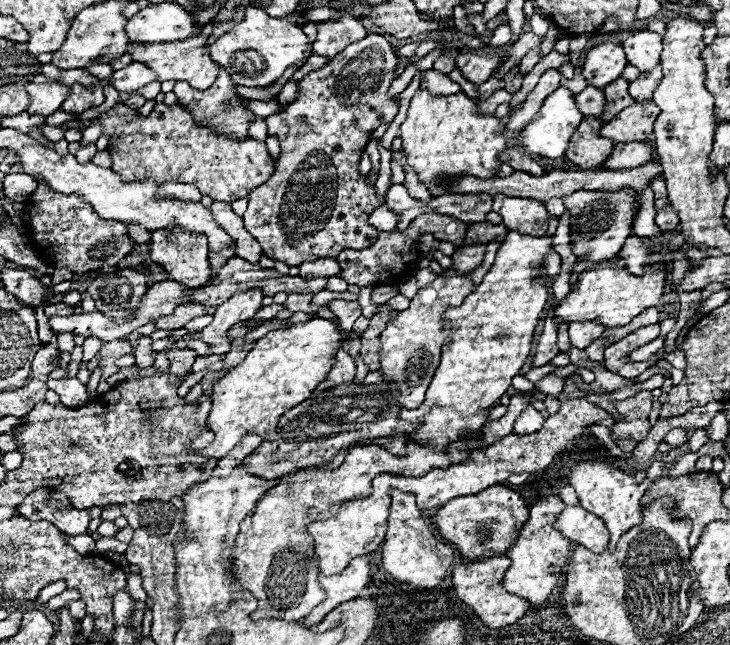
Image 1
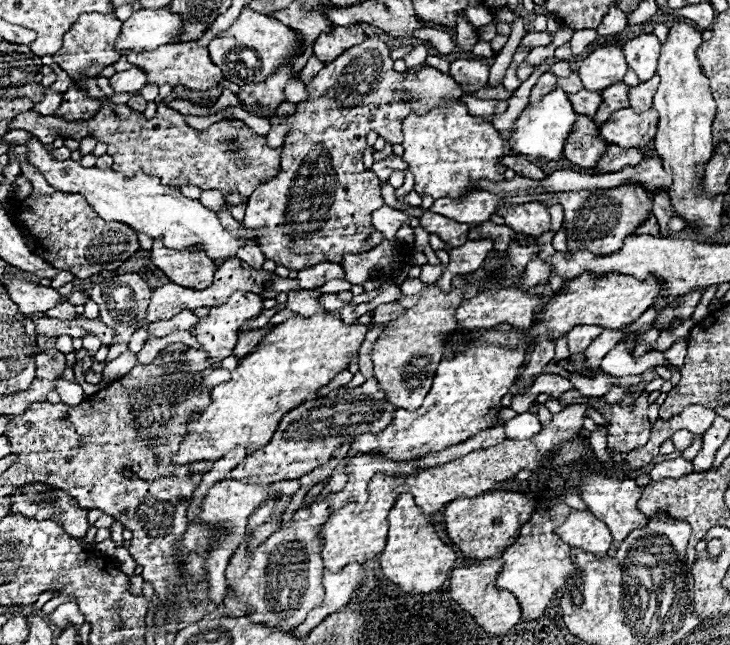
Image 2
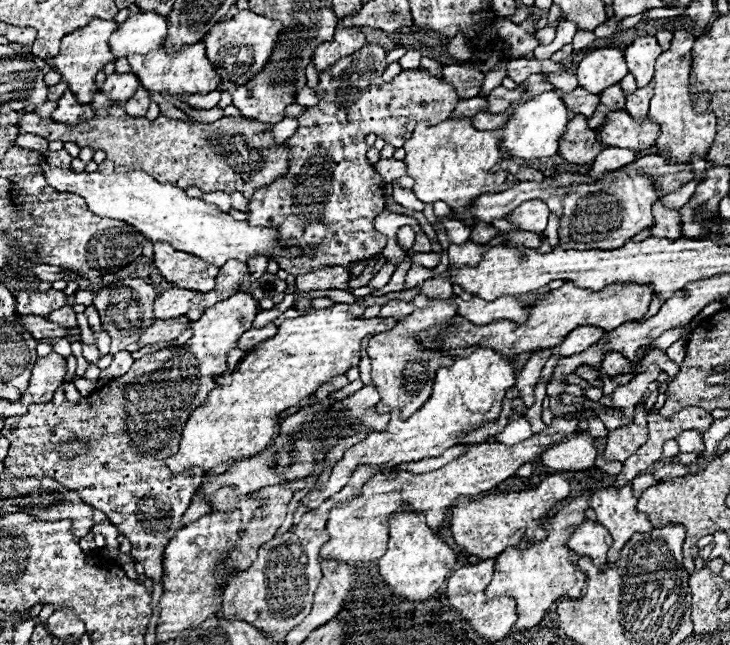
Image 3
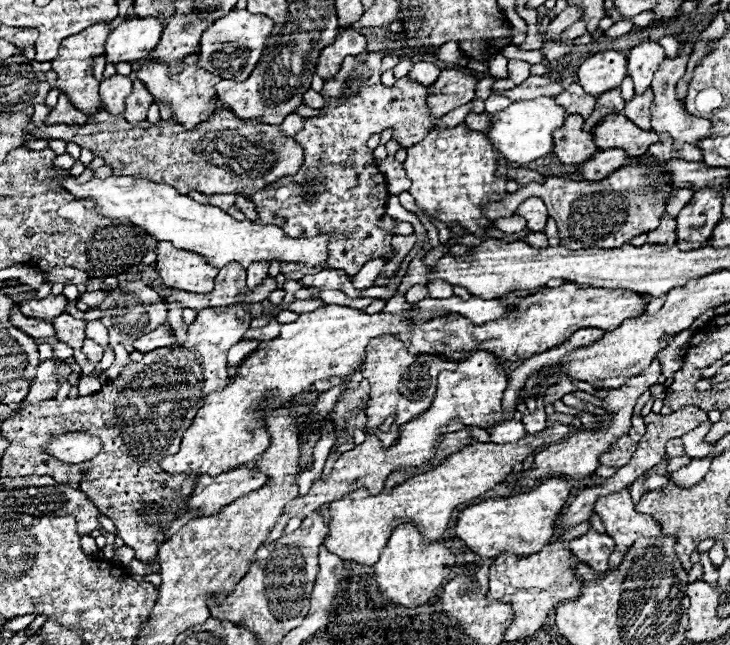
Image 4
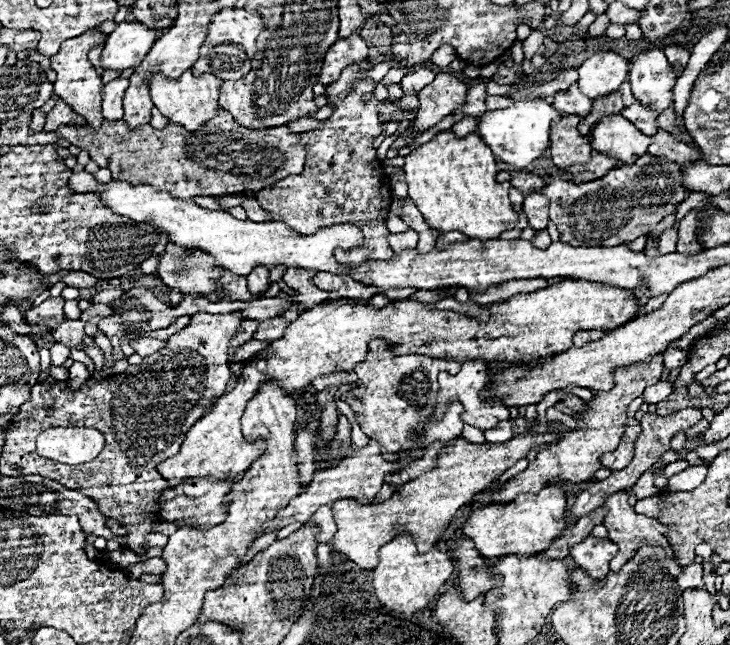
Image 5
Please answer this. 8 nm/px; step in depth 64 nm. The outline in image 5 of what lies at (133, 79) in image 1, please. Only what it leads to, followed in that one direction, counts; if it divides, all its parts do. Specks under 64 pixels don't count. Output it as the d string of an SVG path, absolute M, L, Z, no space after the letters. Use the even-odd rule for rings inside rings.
M116 78L102 88L102 118L104 120L122 120L122 98L128 88L128 78Z

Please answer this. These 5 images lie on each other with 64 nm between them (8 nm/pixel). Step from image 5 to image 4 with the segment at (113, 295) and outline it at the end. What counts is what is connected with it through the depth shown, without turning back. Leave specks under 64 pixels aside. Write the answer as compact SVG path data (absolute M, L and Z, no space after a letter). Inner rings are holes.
M98 290L98 292L84 292L84 294L80 294L78 300L84 302L84 304L88 304L90 308L96 308L104 296L106 296L104 290Z

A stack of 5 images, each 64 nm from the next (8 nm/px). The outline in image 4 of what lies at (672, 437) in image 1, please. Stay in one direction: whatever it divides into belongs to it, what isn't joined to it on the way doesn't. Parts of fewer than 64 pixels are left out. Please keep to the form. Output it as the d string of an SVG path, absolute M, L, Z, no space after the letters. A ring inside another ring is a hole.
M710 421L704 422L700 424L698 428L686 432L686 434L682 436L684 452L686 452L690 458L706 458L706 456L711 453L714 445L704 444L704 436L706 436L711 426L712 423Z

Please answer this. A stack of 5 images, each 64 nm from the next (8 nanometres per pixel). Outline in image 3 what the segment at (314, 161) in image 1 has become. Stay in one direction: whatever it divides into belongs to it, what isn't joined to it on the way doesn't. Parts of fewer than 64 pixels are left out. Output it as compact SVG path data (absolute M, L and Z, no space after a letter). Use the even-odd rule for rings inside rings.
M366 44L360 50L356 50L350 56L342 56L330 70L320 74L320 82L314 88L318 96L316 106L308 106L298 116L298 130L294 136L288 138L288 150L290 150L290 162L288 162L288 174L280 176L268 186L262 186L254 192L250 198L250 212L248 212L248 224L276 224L282 246L312 246L315 248L313 256L298 256L298 260L290 260L284 256L270 256L278 262L278 266L290 274L298 275L318 270L325 266L342 266L347 268L350 263L370 258L386 246L386 236L380 234L374 228L374 218L384 210L384 182L374 172L372 164L366 162L366 142L364 138L370 132L376 132L378 137L385 139L387 144L395 148L403 147L405 138L410 134L414 124L420 120L428 120L430 124L436 124L440 120L446 120L450 112L458 104L458 92L456 88L442 80L432 76L426 70L404 70L398 74L392 82L384 82L382 74L386 70L386 50L378 44Z

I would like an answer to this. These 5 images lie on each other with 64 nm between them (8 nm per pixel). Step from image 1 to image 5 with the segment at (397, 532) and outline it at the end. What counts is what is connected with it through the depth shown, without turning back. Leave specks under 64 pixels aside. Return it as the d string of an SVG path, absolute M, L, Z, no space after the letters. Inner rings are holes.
M408 532L398 534L392 542L382 546L378 558L380 562L374 568L374 592L386 610L402 614L412 614L426 608L428 602L438 594L438 588L454 572L454 560L446 552L432 548L430 552L418 554L416 542Z

